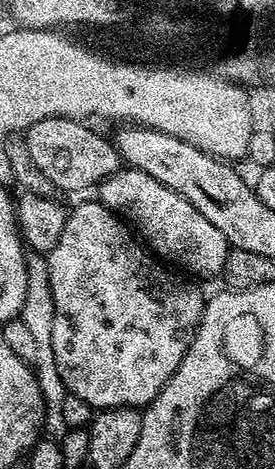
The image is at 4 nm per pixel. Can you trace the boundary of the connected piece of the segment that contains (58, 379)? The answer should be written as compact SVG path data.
M26 253L25 264L27 266L27 296L23 296L23 308L20 319L27 324L27 329L33 333L34 342L37 345L37 359L32 362L32 367L37 375L39 392L43 396L45 405L45 420L43 434L50 442L60 443L63 436L67 436L69 426L63 420L63 400L66 396L63 376L59 376L59 368L55 368L55 352L51 348L51 324L55 324L55 300L51 297L51 276L49 264L44 254Z

